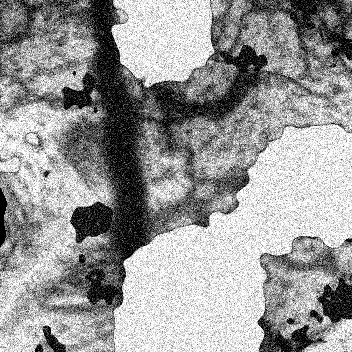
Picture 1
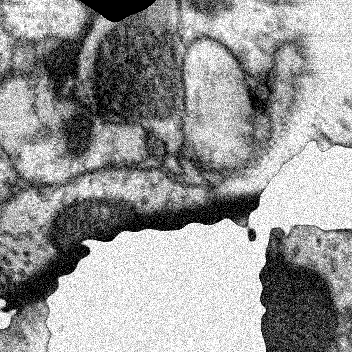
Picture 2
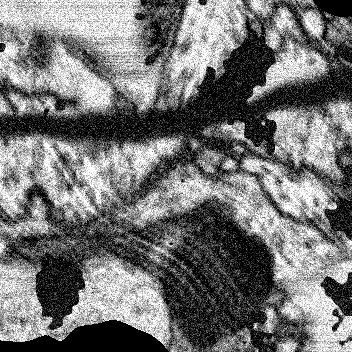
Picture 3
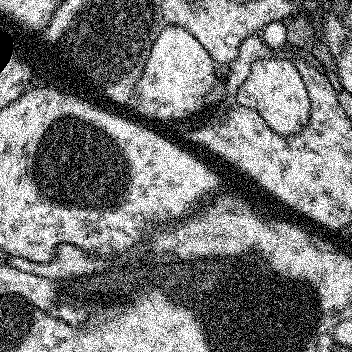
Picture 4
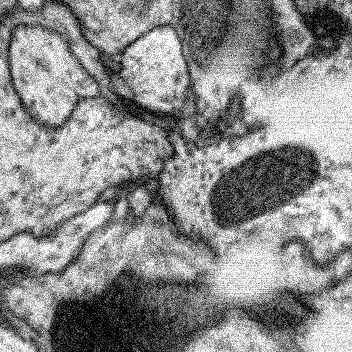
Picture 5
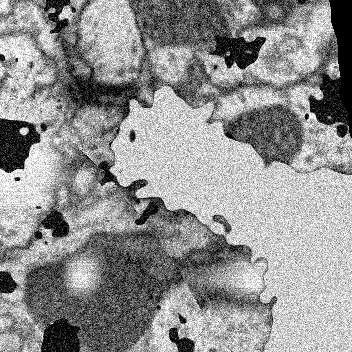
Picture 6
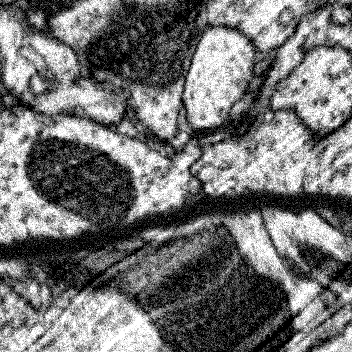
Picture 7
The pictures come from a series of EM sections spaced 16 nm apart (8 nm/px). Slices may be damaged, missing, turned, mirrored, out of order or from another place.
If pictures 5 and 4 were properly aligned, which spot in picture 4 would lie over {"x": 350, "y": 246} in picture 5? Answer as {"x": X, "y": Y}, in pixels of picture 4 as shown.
{"x": 10, "y": 253}

